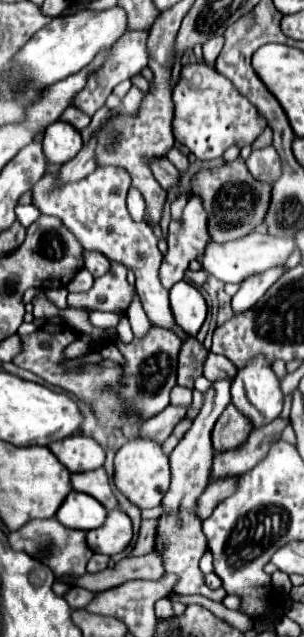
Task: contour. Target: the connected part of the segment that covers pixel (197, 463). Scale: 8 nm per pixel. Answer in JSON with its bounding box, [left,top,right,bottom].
[158,378,230,602]

